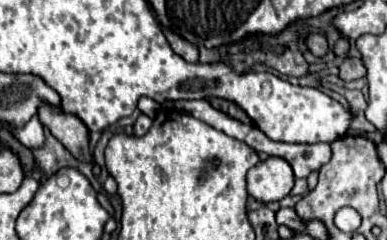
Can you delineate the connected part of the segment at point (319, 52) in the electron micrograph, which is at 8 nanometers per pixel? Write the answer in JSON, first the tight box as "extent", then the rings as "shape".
{"extent":[306,33,328,59],"shape":[[[318,33],[308,35],[306,45],[308,45],[308,49],[310,49],[316,57],[320,57],[320,59],[326,57],[326,53],[328,53],[328,41],[326,41],[322,35],[318,35]]]}

